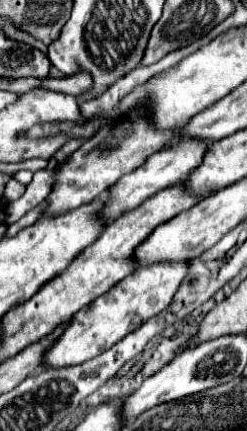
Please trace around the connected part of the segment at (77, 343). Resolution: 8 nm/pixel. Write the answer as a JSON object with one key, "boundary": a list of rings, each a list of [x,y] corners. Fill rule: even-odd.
{"boundary":[[[155,263],[139,267],[133,275],[123,279],[119,285],[111,287],[111,291],[95,299],[95,303],[91,303],[71,319],[65,333],[45,353],[45,365],[47,367],[79,365],[87,359],[97,357],[101,351],[113,347],[127,333],[135,331],[147,319],[155,317],[157,313],[169,307],[175,291],[179,289],[179,283],[183,283],[183,279],[189,275],[189,265],[191,263]]]}

